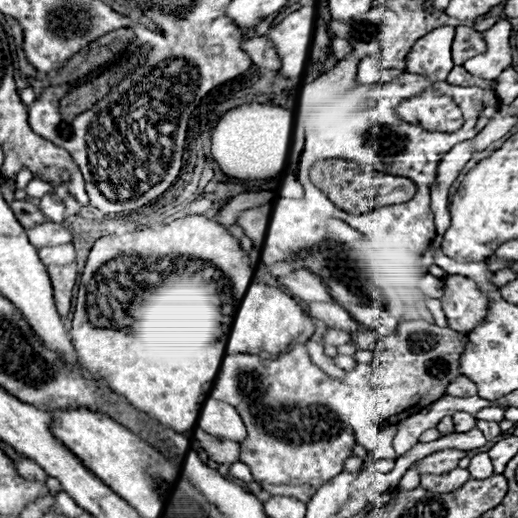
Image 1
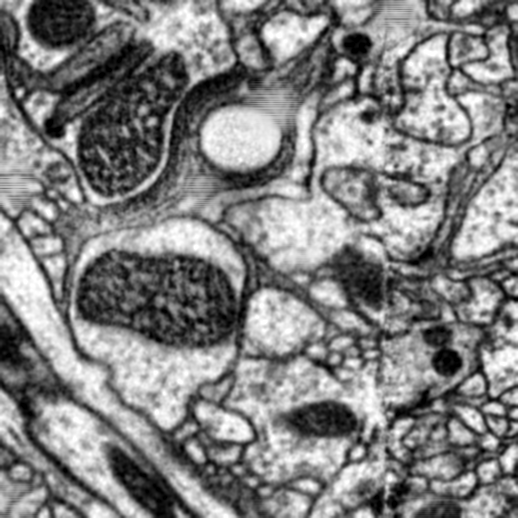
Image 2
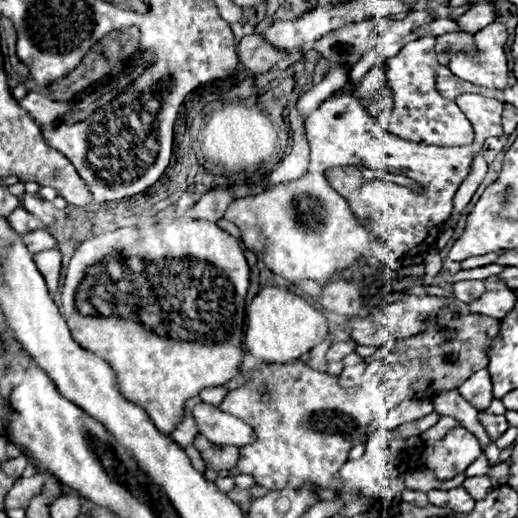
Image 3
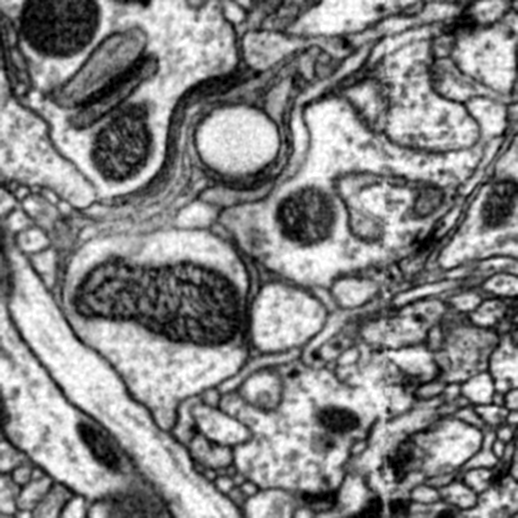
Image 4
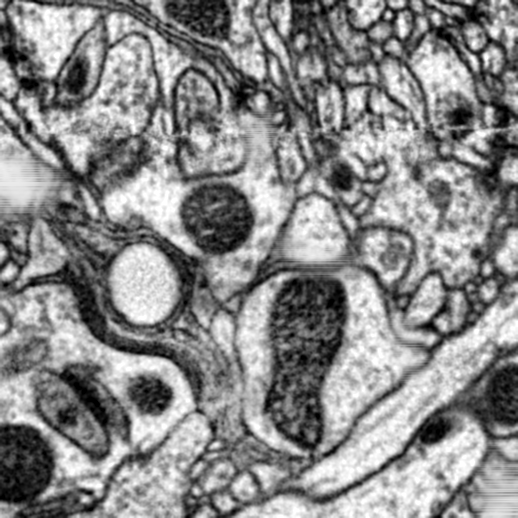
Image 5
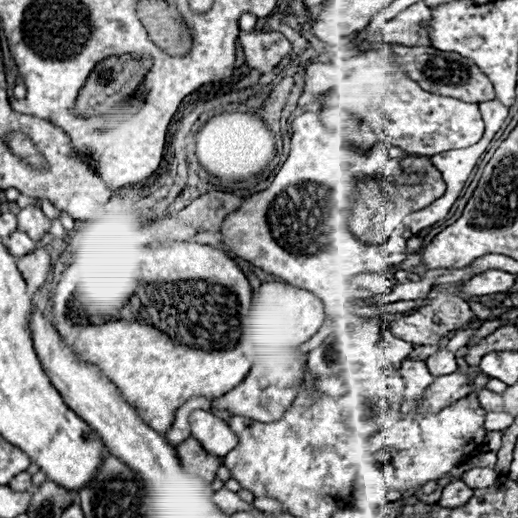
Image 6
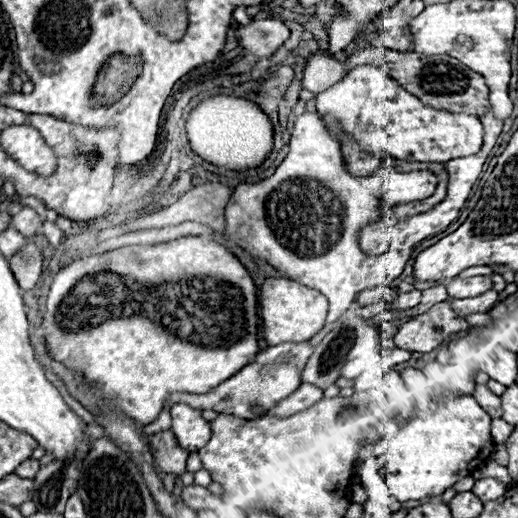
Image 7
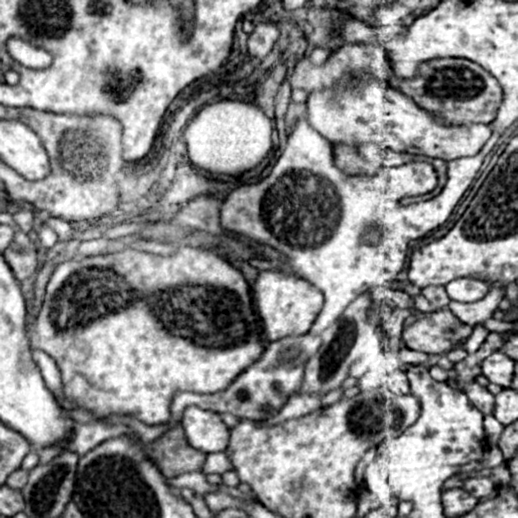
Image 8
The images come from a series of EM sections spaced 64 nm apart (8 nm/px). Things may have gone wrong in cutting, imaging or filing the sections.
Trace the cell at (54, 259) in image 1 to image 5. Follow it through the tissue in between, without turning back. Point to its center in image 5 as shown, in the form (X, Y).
(246, 489)

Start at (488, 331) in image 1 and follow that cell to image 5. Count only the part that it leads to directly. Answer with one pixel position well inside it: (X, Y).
(366, 5)

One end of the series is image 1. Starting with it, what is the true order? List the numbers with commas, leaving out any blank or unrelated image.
1, 2, 3, 4, 5, 6, 7, 8

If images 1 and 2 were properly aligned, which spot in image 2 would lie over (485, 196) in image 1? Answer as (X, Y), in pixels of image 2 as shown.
(496, 202)

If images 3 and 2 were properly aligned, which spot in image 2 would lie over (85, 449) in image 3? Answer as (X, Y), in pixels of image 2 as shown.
(92, 452)

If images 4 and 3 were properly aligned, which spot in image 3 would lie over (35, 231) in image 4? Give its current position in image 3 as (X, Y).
(33, 229)

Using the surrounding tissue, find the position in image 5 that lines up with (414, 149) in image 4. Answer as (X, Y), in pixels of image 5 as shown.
(149, 104)

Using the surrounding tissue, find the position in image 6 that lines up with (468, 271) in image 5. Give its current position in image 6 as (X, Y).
(244, 475)

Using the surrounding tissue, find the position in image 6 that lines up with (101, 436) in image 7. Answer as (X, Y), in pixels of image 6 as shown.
(105, 446)

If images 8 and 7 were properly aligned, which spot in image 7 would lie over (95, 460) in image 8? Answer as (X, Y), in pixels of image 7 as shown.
(93, 454)

